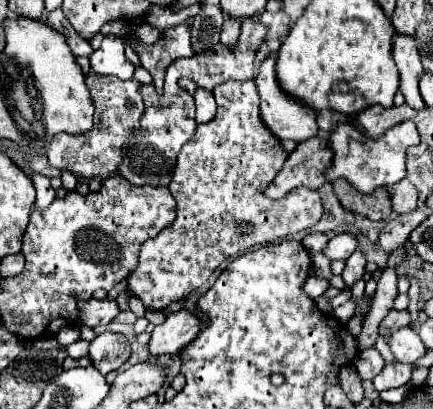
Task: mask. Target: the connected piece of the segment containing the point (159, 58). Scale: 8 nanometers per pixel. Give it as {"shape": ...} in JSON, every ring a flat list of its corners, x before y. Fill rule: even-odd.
{"shape":[[179,23,171,29,165,29,161,33,161,37,151,45,143,45,139,41,139,37,131,37,131,35,125,35,123,41,135,49,135,53,141,59,141,65,151,73,157,93,163,93,163,79,165,79,167,67,177,57,191,57,193,55,191,25,189,23]]}

